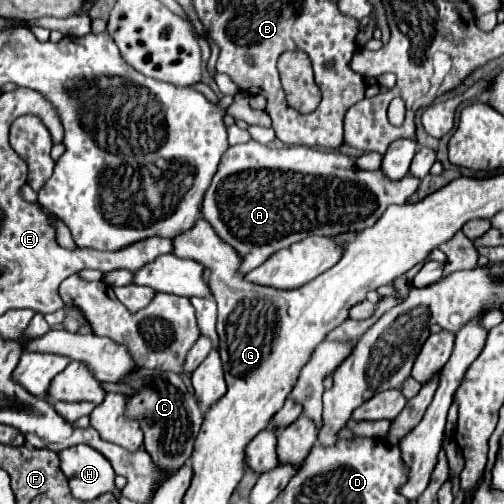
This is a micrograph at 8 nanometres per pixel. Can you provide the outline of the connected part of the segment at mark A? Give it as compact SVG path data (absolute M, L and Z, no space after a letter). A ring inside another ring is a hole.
M256 141L228 147L216 177L202 201L202 217L214 227L216 235L228 245L236 247L236 253L244 257L240 273L248 273L262 265L272 253L290 247L292 243L308 235L338 235L344 231L364 231L372 227L390 205L402 205L418 189L420 181L406 175L400 181L390 181L382 171L360 171L354 167L354 159L336 151L318 151L312 147L266 147Z

